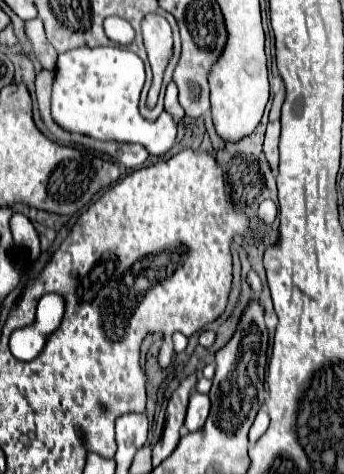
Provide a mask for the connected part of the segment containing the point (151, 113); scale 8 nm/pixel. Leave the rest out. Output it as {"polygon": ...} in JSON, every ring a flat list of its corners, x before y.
{"polygon":[[147,68,147,82,145,82,145,88,143,88,143,92,141,92,139,110,141,110,141,114,143,114,147,120,155,120,155,118,163,112,163,104,157,104,155,108,147,108,147,90,149,90,149,84,151,84,151,80,149,80,149,68]]}

